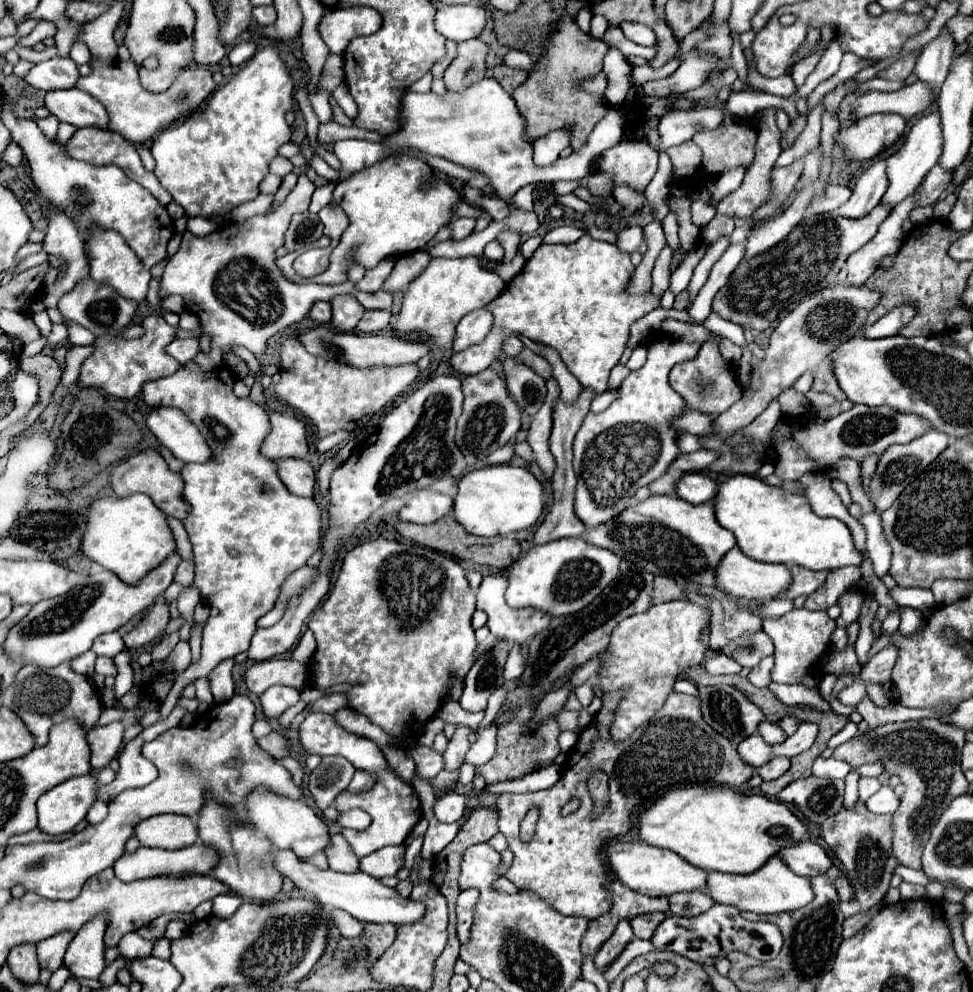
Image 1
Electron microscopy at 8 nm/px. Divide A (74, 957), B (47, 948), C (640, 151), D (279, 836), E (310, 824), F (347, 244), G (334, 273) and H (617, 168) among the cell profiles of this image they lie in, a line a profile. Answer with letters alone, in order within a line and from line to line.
A
B
C H
D E
F G

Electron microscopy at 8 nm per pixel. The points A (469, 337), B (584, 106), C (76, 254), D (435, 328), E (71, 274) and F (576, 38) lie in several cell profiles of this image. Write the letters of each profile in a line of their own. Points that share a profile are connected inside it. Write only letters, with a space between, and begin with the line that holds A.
A
B F
C E
D

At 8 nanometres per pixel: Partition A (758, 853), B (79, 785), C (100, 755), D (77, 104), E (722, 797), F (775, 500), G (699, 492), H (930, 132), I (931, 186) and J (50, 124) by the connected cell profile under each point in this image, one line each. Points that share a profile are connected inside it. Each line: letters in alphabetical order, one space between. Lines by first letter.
A E
B
C
D
F
G
H
I
J

